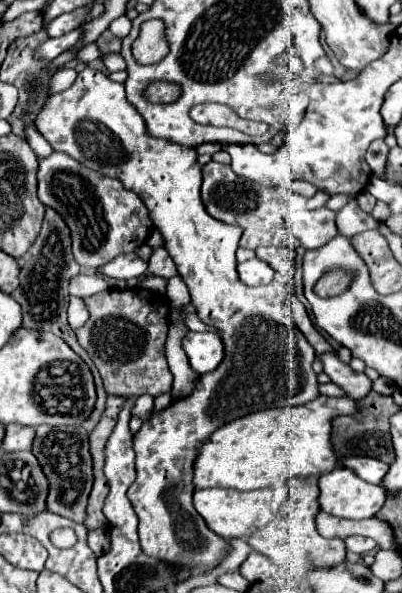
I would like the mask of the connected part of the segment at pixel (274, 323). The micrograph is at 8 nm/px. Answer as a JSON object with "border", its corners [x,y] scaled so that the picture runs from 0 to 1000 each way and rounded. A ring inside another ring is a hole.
{"border":[[[211,111],[192,125],[177,148],[147,159],[132,159],[112,172],[112,179],[87,196],[87,212],[112,229],[112,236],[132,246],[132,253],[152,253],[182,263],[192,273],[221,280],[226,287],[241,287],[261,297],[281,297],[301,304],[311,317],[326,317],[336,327],[351,331],[351,337],[371,351],[371,361],[381,364],[386,384],[405,395],[410,422],[435,438],[440,459],[470,486],[475,513],[485,516],[490,533],[510,546],[540,553],[560,580],[560,604],[550,607],[540,624],[510,634],[495,634],[490,648],[480,651],[465,671],[425,678],[425,685],[410,688],[405,695],[386,695],[336,732],[331,755],[341,766],[341,782],[336,782],[341,806],[316,830],[346,870],[346,907],[361,934],[381,934],[440,954],[490,961],[490,968],[510,965],[515,958],[530,958],[555,944],[570,917],[565,911],[555,911],[550,904],[530,901],[530,894],[515,890],[510,877],[490,867],[475,847],[475,836],[485,830],[480,779],[495,766],[495,755],[540,722],[550,722],[555,715],[585,705],[600,705],[659,688],[764,681],[784,675],[794,668],[789,631],[774,621],[784,607],[784,590],[759,573],[759,567],[739,556],[739,550],[729,550],[724,556],[699,543],[709,496],[719,496],[724,489],[714,476],[689,469],[664,482],[624,486],[590,469],[585,422],[600,401],[600,384],[585,378],[540,374],[500,347],[500,334],[495,334],[500,280],[490,277],[490,256],[450,253],[450,246],[430,246],[425,239],[391,239],[386,233],[361,233],[361,206],[351,206],[351,196],[311,169],[306,142],[271,135],[266,125],[256,125],[251,118]]]}

